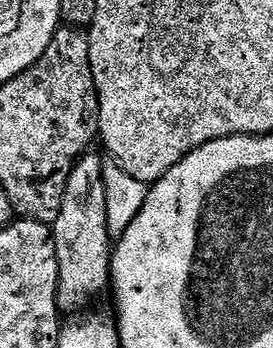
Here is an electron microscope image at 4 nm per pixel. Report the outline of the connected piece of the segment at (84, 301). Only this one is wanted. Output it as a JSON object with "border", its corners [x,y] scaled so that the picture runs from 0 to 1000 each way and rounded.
{"border":[[[344,434],[319,437],[271,471],[242,543],[234,586],[198,638],[212,761],[220,764],[223,897],[304,897],[381,833],[399,833],[410,799],[418,678],[396,664],[396,566],[388,560],[388,468]]]}

